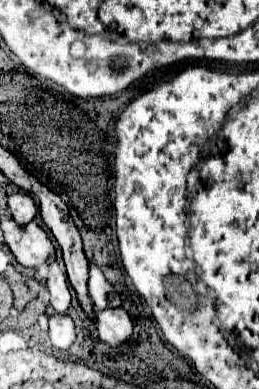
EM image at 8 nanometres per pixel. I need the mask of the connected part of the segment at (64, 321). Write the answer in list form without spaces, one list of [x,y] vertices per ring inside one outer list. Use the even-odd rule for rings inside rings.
[[[51,314],[49,316],[49,338],[51,338],[51,344],[59,350],[67,350],[73,340],[75,340],[75,326],[73,326],[73,320],[71,316],[61,316],[61,314]]]

